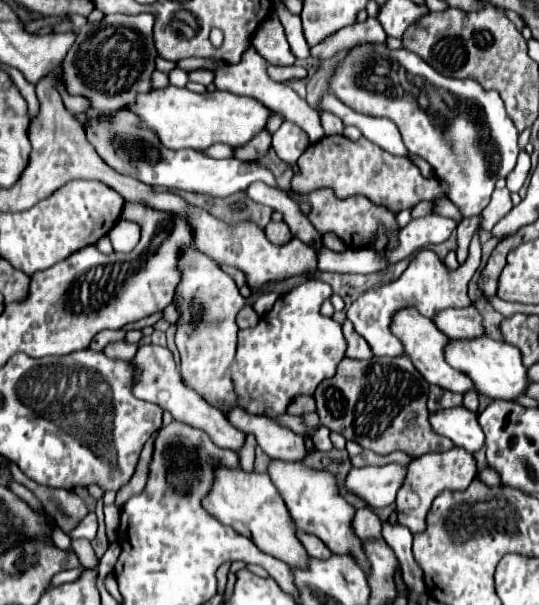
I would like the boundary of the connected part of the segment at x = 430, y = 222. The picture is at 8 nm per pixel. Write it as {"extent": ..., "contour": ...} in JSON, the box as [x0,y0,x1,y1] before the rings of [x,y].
{"extent":[385,215,457,265],"contour":[[[441,215],[413,219],[407,227],[401,229],[399,247],[393,251],[385,251],[385,257],[393,265],[393,263],[409,257],[413,251],[417,251],[425,245],[447,241],[455,227],[457,227],[457,223],[453,219],[441,217]]]}

